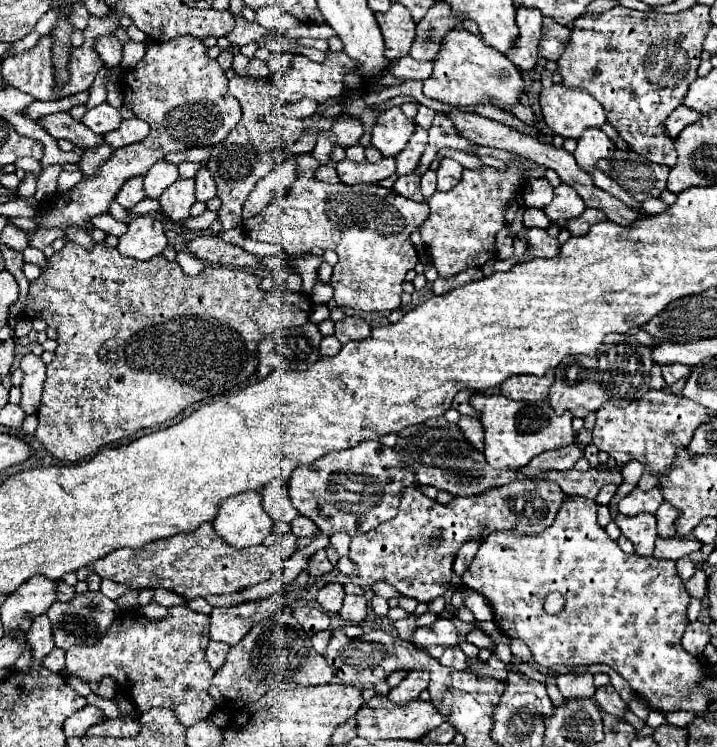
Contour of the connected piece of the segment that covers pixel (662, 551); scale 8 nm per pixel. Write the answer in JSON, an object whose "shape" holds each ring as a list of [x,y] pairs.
{"shape":[[[659,538],[655,542],[655,552],[653,556],[655,558],[661,558],[661,560],[679,560],[695,550],[701,548],[701,542],[698,540],[685,540],[685,538],[669,538],[669,540],[663,540]]]}

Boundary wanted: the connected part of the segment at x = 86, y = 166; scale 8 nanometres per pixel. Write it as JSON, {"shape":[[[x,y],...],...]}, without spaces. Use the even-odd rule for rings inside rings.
{"shape":[[[103,140],[99,146],[83,150],[81,160],[79,160],[79,164],[77,164],[77,166],[81,168],[81,172],[83,172],[85,176],[87,176],[87,174],[89,174],[89,176],[93,176],[93,174],[97,172],[97,166],[109,158],[111,150],[113,150],[113,148],[111,148],[111,144]]]}

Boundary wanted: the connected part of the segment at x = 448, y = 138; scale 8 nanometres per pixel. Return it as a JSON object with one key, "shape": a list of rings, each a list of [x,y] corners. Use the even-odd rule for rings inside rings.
{"shape":[[[437,114],[431,128],[429,128],[429,144],[421,156],[421,170],[425,172],[429,168],[429,164],[435,160],[435,154],[445,148],[445,146],[451,146],[451,148],[457,148],[460,151],[466,151],[474,154],[473,146],[467,138],[459,136],[457,130],[453,128],[451,120],[445,118],[445,114]]]}

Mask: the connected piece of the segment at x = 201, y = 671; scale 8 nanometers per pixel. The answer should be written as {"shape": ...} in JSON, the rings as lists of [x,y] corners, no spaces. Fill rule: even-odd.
{"shape":[[[187,606],[169,608],[165,620],[153,622],[141,616],[139,612],[121,612],[111,624],[109,632],[92,646],[73,645],[67,650],[67,670],[83,678],[85,682],[99,682],[103,676],[111,676],[121,690],[127,690],[129,698],[135,702],[139,712],[149,708],[171,708],[183,726],[193,726],[205,718],[215,708],[215,700],[209,694],[209,684],[213,680],[213,670],[205,660],[205,648],[209,642],[209,616],[195,612]]]}

